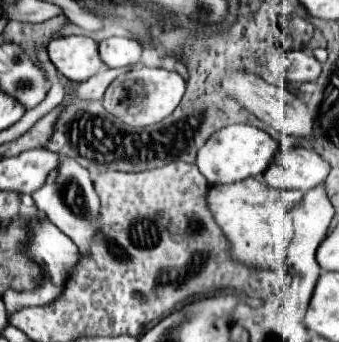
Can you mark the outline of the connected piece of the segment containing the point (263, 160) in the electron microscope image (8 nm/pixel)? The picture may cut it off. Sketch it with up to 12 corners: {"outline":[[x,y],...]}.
{"outline":[[245,123],[219,129],[197,153],[211,185],[263,173],[279,149]]}

